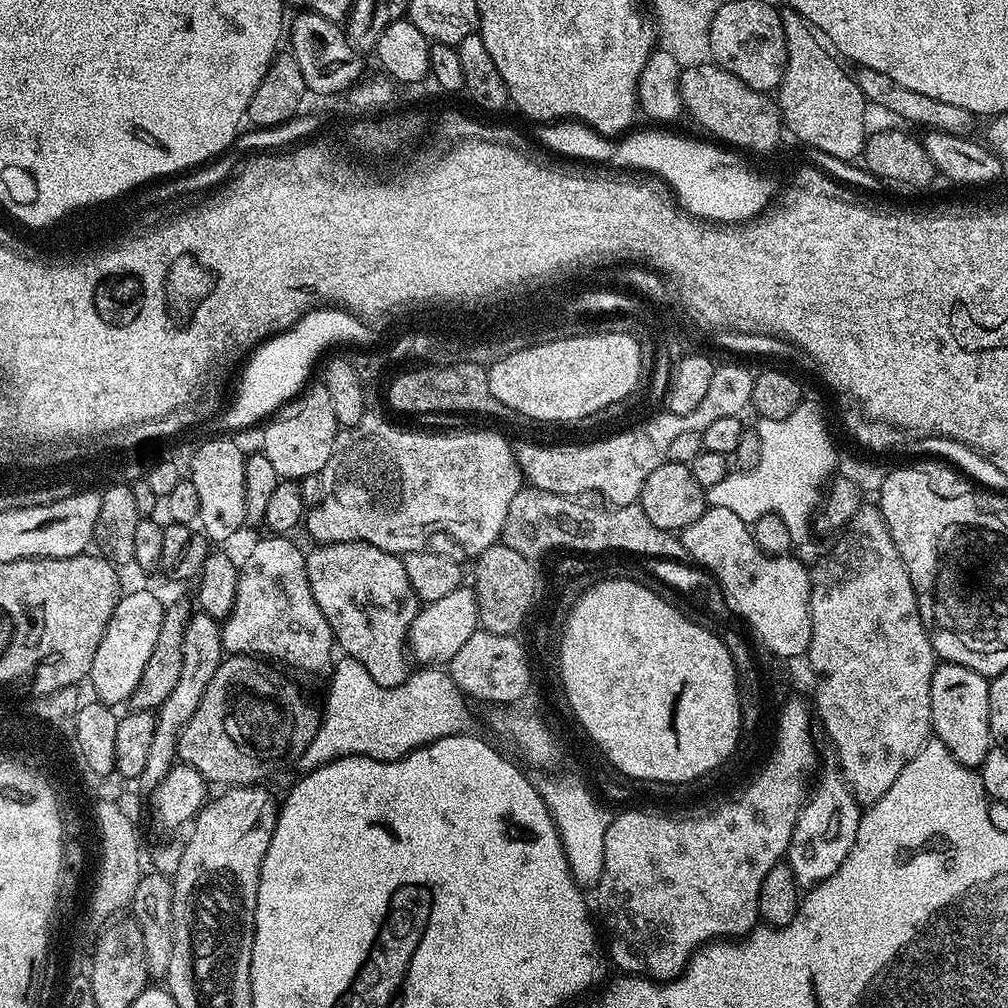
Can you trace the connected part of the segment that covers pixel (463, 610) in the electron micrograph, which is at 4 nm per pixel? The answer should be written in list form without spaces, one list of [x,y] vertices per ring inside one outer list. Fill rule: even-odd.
[[[467,586],[450,590],[450,594],[446,594],[446,598],[438,598],[434,602],[424,604],[417,611],[408,631],[407,651],[413,661],[417,660],[417,665],[447,665],[454,658],[454,654],[458,654],[458,650],[462,650],[462,645],[469,640],[470,634],[478,631],[479,622],[480,615],[475,591]]]

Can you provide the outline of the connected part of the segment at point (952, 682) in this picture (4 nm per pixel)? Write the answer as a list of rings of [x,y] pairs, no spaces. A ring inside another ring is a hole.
[[[937,663],[930,682],[930,706],[932,707],[932,731],[954,754],[964,768],[979,769],[986,754],[994,747],[988,721],[989,681],[974,670],[961,664]]]

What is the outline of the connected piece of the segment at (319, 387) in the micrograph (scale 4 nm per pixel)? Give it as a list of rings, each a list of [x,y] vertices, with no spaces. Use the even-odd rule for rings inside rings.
[[[323,382],[305,387],[295,399],[282,405],[263,425],[264,445],[262,451],[281,479],[301,480],[307,476],[319,475],[330,462],[338,425],[334,418],[334,409],[330,393]]]

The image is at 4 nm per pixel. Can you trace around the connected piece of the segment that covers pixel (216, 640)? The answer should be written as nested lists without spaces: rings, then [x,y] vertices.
[[[202,611],[189,615],[185,630],[182,674],[179,675],[178,682],[175,683],[170,696],[155,713],[154,742],[151,744],[150,754],[146,758],[146,766],[139,776],[141,789],[155,790],[166,778],[172,765],[177,763],[176,743],[180,741],[180,729],[186,726],[186,722],[190,722],[194,710],[198,710],[198,706],[202,702],[202,694],[206,694],[206,686],[210,686],[210,678],[214,678],[220,661],[225,659],[225,656],[221,621],[210,618]]]

